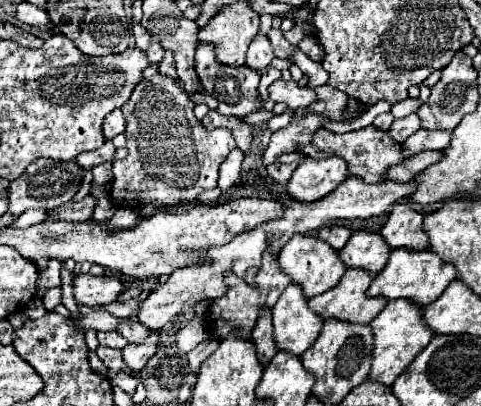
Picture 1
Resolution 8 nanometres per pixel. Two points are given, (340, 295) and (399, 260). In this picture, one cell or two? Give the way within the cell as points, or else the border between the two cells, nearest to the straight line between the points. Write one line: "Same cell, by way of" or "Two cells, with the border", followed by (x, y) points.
Two cells, with the border (375, 274), (374, 279), (372, 279), (372, 284), (370, 285), (370, 288), (366, 291), (366, 295), (370, 297), (383, 296), (384, 299), (388, 300)

